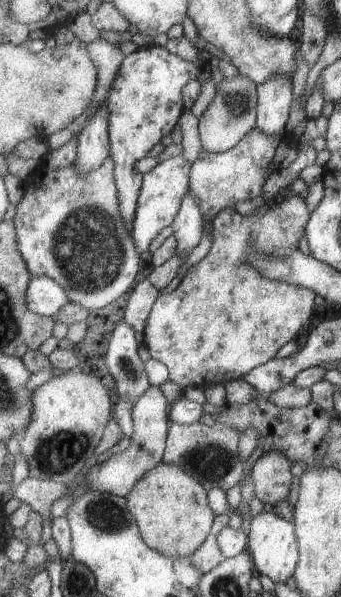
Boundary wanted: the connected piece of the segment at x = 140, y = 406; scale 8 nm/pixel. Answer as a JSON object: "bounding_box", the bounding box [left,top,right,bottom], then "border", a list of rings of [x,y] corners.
{"bounding_box":[84,386,172,497],"border":[[[151,386],[138,399],[132,408],[134,432],[130,437],[128,448],[120,451],[120,455],[112,455],[105,463],[90,469],[84,476],[84,483],[88,481],[90,490],[127,497],[152,469],[158,468],[158,465],[164,462],[172,423],[168,413],[171,405],[159,386]]]}

